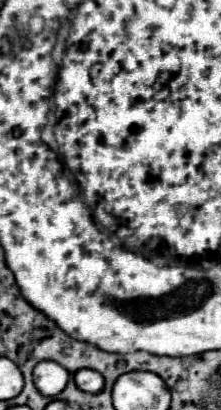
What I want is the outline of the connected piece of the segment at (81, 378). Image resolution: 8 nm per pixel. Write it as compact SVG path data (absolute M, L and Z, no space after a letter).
M79 369L75 375L73 375L77 387L81 391L87 391L87 393L99 393L103 389L103 377L93 371L93 369Z

